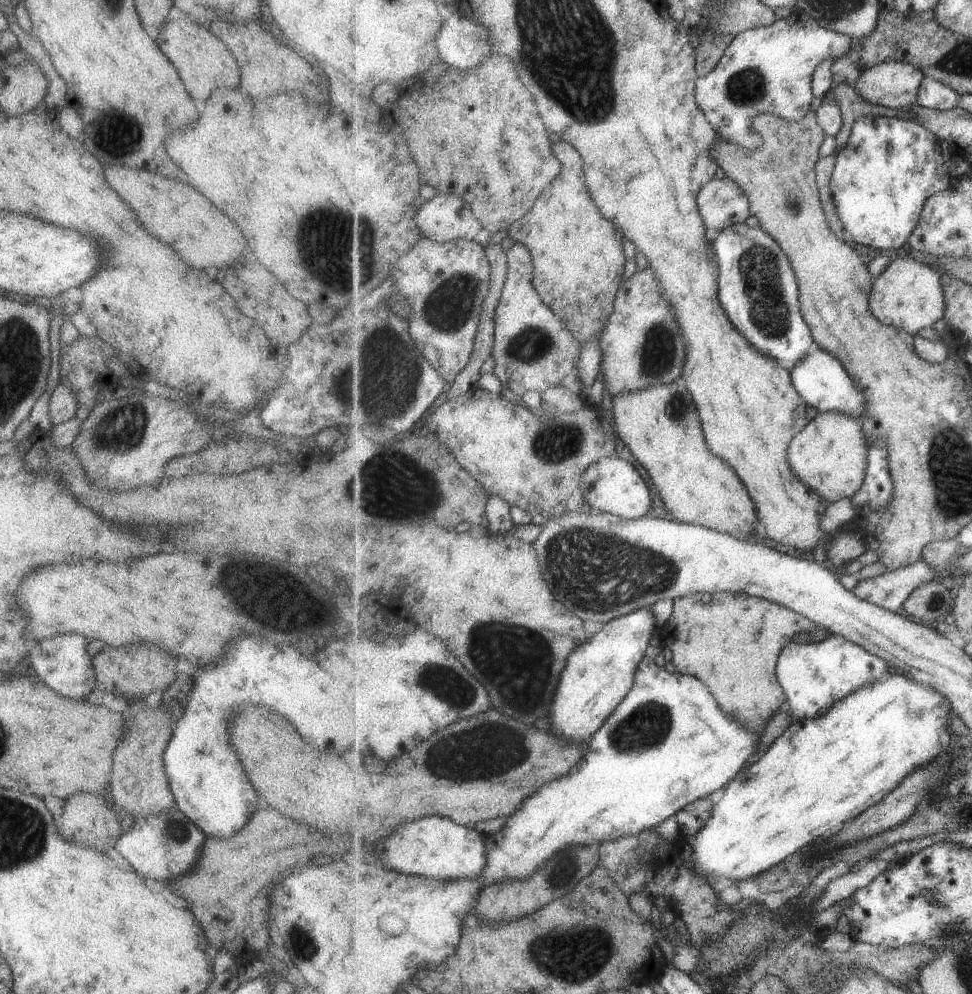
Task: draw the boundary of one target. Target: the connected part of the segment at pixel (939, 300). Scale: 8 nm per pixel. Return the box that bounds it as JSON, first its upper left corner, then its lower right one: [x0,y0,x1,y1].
[870,258,947,336]

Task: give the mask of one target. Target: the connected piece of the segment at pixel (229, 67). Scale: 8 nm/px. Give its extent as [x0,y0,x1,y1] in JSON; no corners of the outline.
[154,15,237,100]

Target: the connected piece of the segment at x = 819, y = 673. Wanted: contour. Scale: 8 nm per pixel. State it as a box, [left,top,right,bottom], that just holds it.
[777,635,890,722]

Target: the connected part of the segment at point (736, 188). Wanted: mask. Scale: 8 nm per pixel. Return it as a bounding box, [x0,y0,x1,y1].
[698,176,750,234]

